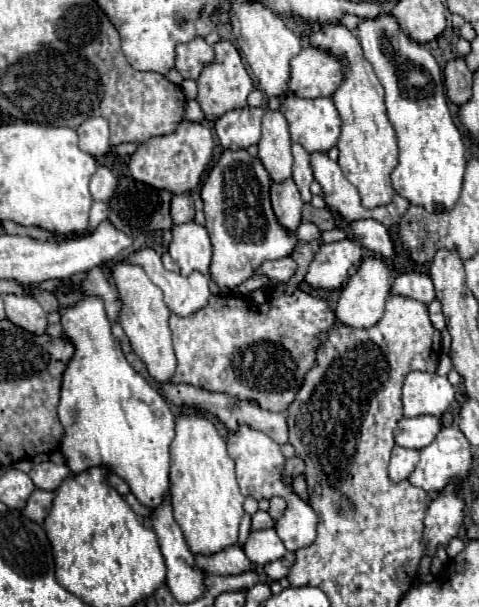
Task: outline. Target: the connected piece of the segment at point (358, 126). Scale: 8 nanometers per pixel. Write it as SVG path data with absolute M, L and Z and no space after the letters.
M341 23L311 25L311 33L301 35L301 43L305 47L313 45L317 49L325 49L327 53L347 59L345 79L331 97L341 117L341 135L337 141L339 167L343 169L343 175L357 187L363 207L387 205L395 193L389 175L397 165L397 135L393 125L389 123L383 101L383 87L371 63L363 57L363 49L357 37Z

